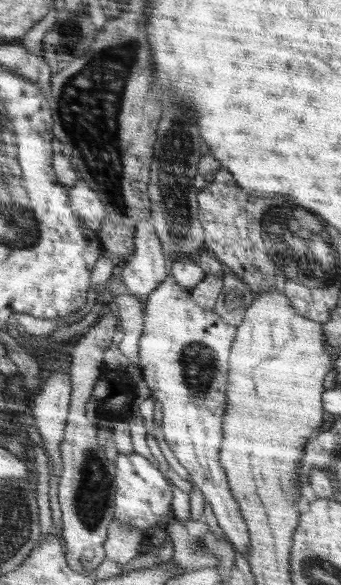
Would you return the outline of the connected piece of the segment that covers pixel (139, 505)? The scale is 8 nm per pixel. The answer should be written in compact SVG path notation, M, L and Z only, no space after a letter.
M130 453L130 455L118 455L115 461L115 483L116 495L115 499L115 517L129 528L135 527L141 529L144 533L145 541L148 542L149 537L147 529L160 521L174 520L172 515L172 489L168 485L168 481L162 477L162 473L150 463L147 457L138 455L138 453Z

